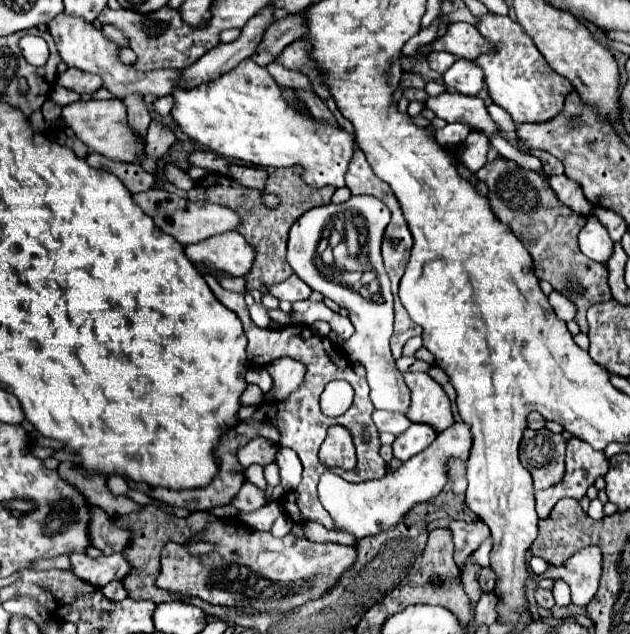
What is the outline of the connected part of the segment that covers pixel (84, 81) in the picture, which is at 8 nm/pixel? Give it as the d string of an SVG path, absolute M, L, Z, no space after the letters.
M67 69L65 73L61 73L57 77L57 85L65 87L65 89L71 89L79 95L83 93L93 93L101 87L101 79L97 75L89 75L89 73L83 73L79 69Z

